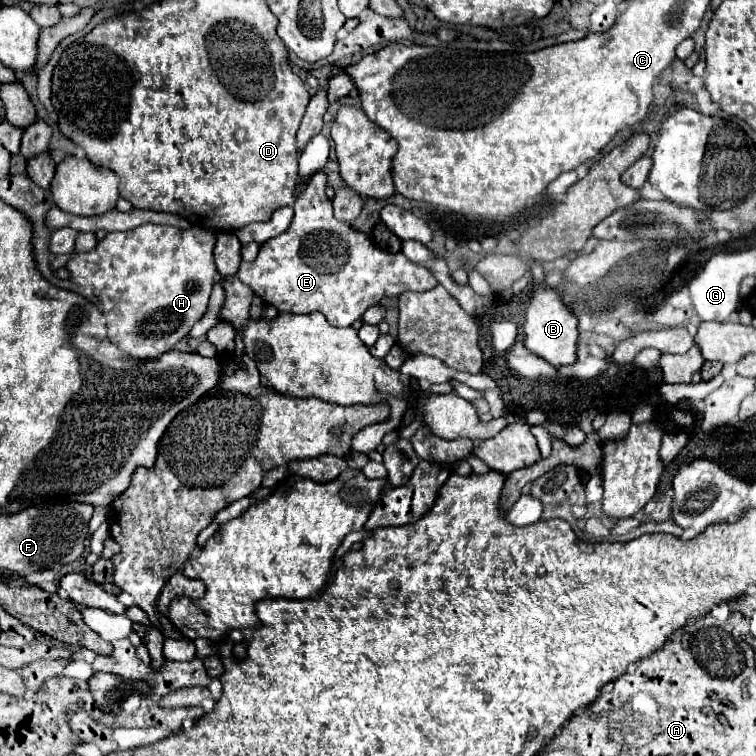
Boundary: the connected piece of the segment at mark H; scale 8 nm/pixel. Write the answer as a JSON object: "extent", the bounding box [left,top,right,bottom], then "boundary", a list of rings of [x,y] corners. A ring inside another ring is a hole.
{"extent":[67,224,215,358],"boundary":[[[143,224],[125,232],[109,232],[95,250],[85,254],[75,254],[67,268],[71,270],[71,280],[81,286],[91,286],[95,296],[103,304],[103,314],[107,318],[109,340],[133,358],[157,358],[171,350],[181,338],[185,338],[193,324],[207,310],[207,300],[215,284],[215,262],[213,262],[215,234],[211,230],[193,226],[181,230],[163,224]]]}

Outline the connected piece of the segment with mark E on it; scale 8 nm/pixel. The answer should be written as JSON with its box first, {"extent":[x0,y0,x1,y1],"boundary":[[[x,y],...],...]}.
{"extent":[237,176,437,326],"boundary":[[[313,176],[309,180],[303,194],[297,196],[293,212],[295,214],[289,228],[283,234],[263,242],[257,258],[251,264],[241,264],[237,272],[237,278],[247,284],[263,300],[263,304],[291,314],[311,314],[317,310],[333,326],[351,326],[363,316],[369,306],[379,304],[383,296],[399,296],[407,290],[427,292],[437,286],[435,276],[427,268],[409,262],[403,254],[387,254],[379,250],[371,244],[371,238],[367,234],[361,234],[349,224],[335,220],[331,200],[325,196],[325,176]]]}

